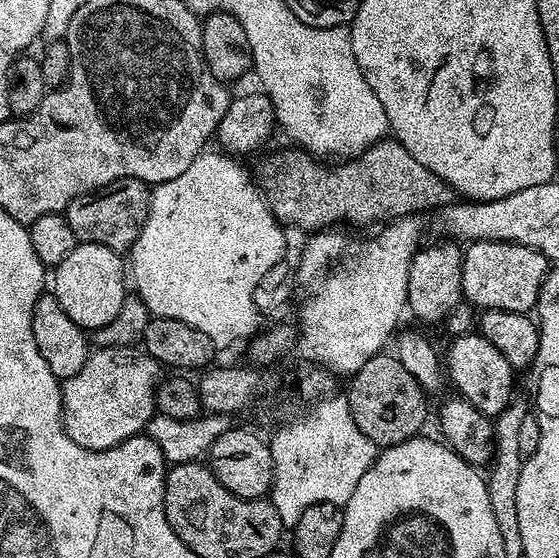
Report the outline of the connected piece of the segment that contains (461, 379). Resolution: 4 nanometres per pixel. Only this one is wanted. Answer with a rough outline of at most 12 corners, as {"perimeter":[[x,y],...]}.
{"perimeter":[[477,331],[452,338],[447,377],[484,417],[515,396],[515,370]]}

